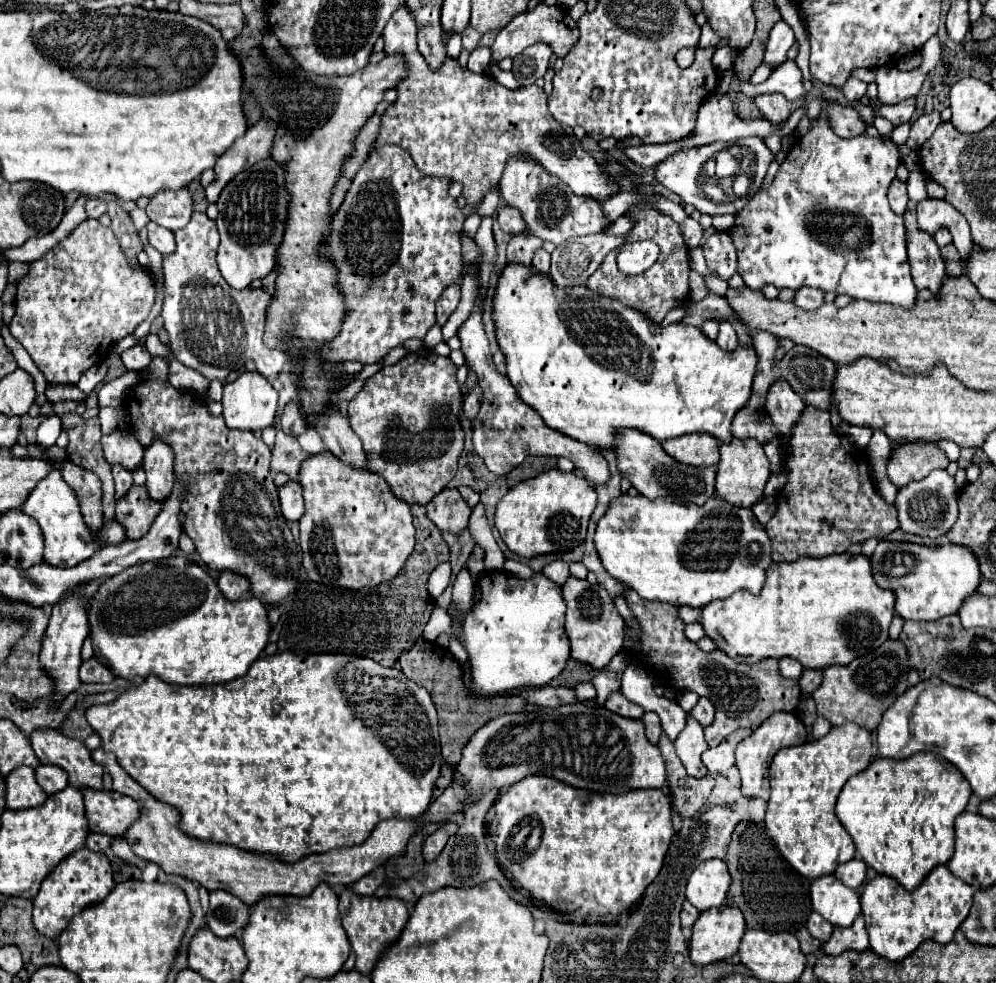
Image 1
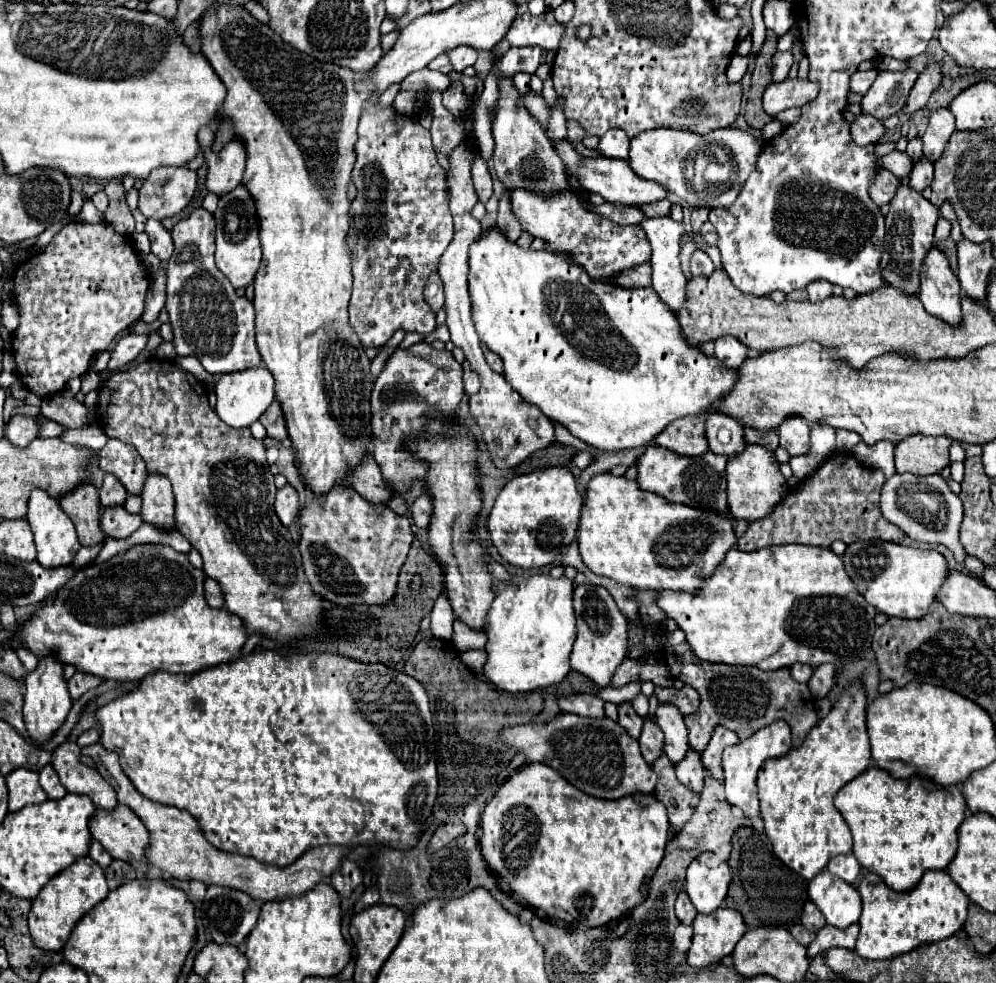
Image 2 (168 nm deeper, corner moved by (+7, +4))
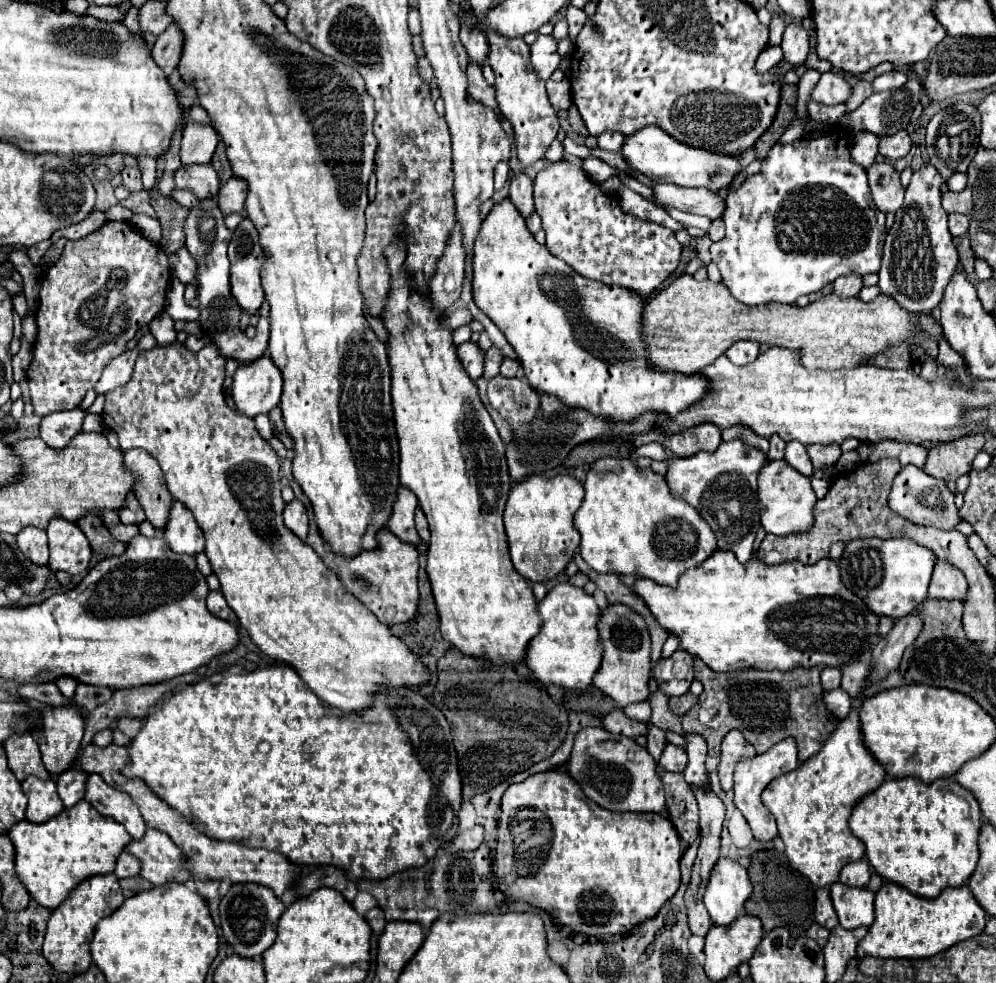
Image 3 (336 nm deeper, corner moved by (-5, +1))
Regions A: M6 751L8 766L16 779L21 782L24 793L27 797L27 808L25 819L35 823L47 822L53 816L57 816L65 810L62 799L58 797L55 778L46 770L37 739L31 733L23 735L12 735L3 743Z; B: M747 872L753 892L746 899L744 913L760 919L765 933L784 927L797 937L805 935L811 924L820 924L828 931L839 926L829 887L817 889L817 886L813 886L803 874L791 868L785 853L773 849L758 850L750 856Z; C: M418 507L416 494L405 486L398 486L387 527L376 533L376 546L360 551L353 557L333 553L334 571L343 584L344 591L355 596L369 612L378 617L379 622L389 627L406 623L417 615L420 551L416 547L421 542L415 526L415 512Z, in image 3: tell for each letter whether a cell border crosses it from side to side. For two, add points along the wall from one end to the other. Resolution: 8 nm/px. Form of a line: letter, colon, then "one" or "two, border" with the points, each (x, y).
A: two, border (52, 777), (41, 778), (31, 774), (21, 782)
B: two, border (817, 889), (814, 892), (813, 907), (815, 922)
C: two, border (387, 527), (393, 534), (405, 542), (416, 545)

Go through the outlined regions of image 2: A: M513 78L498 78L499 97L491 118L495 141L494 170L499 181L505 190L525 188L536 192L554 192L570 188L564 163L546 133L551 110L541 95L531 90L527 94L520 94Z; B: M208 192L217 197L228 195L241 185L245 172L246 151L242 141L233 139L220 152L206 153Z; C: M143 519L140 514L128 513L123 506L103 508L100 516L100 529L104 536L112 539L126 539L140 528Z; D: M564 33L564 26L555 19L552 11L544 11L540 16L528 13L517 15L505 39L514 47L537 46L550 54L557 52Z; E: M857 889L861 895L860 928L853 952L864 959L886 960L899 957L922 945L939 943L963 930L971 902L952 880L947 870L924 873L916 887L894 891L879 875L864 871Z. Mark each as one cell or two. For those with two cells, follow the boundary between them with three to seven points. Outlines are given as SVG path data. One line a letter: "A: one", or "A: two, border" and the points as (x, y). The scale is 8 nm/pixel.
A: two, border (521, 94), (521, 102), (545, 130)
B: one
C: one
D: one
E: one

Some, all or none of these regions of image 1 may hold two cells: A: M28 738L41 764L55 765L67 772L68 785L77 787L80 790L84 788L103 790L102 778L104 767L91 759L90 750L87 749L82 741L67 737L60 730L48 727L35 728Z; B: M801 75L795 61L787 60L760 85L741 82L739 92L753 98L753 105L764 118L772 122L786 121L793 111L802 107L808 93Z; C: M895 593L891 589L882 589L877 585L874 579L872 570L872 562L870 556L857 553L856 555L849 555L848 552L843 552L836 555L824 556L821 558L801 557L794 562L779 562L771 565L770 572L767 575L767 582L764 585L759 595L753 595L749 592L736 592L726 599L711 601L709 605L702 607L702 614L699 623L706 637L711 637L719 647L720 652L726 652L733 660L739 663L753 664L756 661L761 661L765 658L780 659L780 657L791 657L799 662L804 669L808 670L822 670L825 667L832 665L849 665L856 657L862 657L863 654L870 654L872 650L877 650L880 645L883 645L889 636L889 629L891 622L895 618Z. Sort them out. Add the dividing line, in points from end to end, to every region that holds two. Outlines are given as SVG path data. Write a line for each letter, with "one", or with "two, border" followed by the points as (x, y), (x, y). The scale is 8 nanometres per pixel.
A: one
B: two, border (752, 97), (759, 93), (777, 91), (789, 100), (803, 100)
C: one

